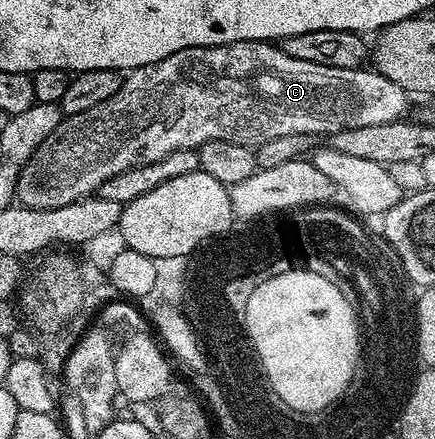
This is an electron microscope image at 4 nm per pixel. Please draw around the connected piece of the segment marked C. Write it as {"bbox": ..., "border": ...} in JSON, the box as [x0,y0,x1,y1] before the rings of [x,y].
{"bbox":[16,41,411,209],"border":[[[237,41],[227,45],[201,45],[192,47],[184,51],[176,51],[168,55],[168,59],[160,59],[156,63],[148,63],[139,69],[131,69],[122,78],[120,91],[112,95],[112,99],[104,99],[104,103],[96,103],[96,107],[91,107],[88,111],[80,111],[71,117],[63,116],[61,123],[36,147],[36,151],[28,159],[28,163],[22,166],[18,176],[18,187],[16,190],[16,201],[23,209],[51,209],[52,207],[64,207],[73,201],[81,201],[82,198],[97,194],[102,185],[108,179],[128,171],[132,167],[141,165],[151,165],[156,161],[162,161],[172,151],[181,149],[193,149],[197,151],[201,145],[209,141],[231,141],[257,147],[268,143],[268,139],[280,139],[280,135],[302,135],[308,133],[317,135],[329,135],[348,131],[352,127],[373,127],[376,123],[392,123],[403,120],[407,116],[406,108],[409,107],[411,98],[406,90],[401,89],[392,79],[380,75],[373,67],[363,67],[360,69],[345,69],[344,67],[324,67],[324,63],[308,63],[308,59],[292,59],[277,44],[268,41]]]}

